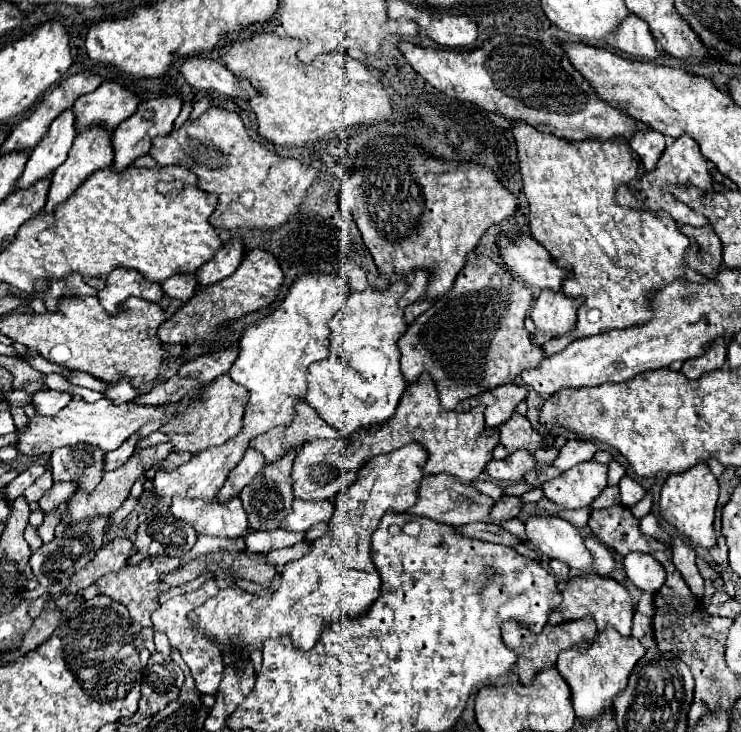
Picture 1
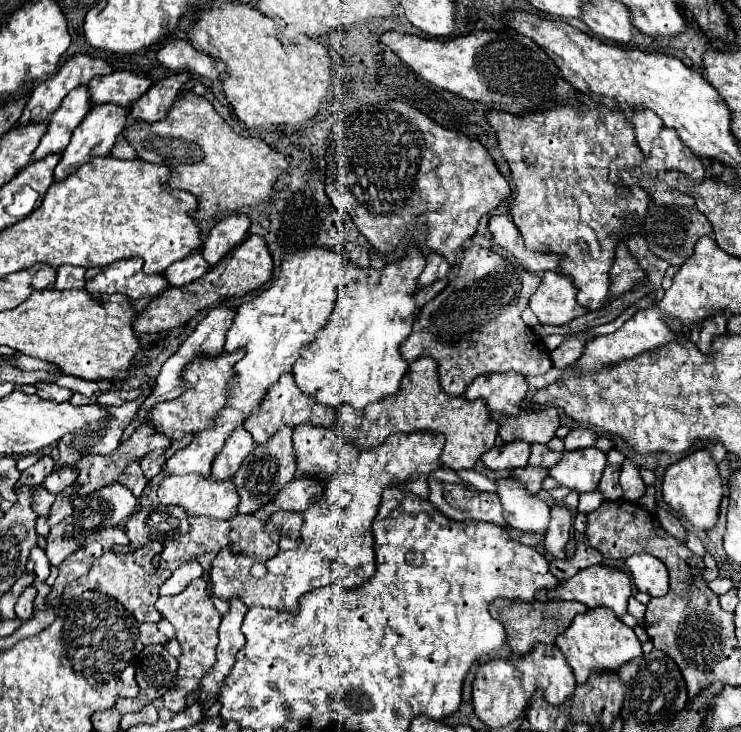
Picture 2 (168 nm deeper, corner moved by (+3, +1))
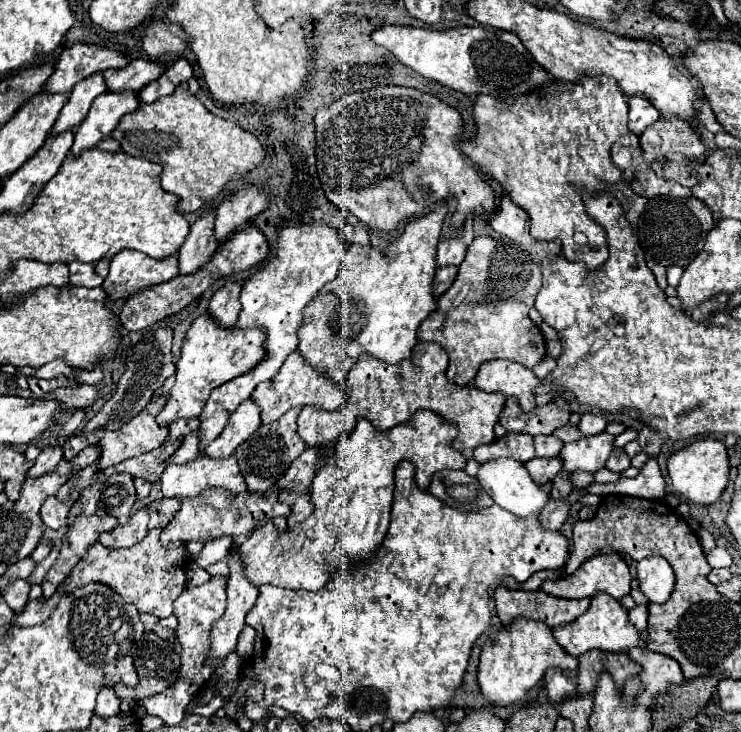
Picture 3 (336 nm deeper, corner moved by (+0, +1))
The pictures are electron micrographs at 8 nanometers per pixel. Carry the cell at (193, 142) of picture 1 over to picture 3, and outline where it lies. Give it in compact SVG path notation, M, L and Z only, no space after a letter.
M178 86L174 94L152 104L140 104L138 110L120 118L110 136L120 144L122 152L162 166L160 186L178 196L178 212L200 210L204 202L212 200L230 180L256 168L264 160L264 148L254 134L208 112L186 86Z

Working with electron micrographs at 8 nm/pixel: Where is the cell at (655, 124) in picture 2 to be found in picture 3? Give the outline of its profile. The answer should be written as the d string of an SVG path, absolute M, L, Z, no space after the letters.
M628 98L628 104L630 104L630 122L628 122L628 128L630 132L634 132L636 136L640 136L644 132L646 126L650 126L652 122L658 120L660 112L646 100L646 98Z

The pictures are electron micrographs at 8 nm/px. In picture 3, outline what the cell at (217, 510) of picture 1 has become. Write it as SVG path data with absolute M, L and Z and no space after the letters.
M206 454L198 456L196 460L190 460L186 464L170 464L162 472L162 494L166 498L190 498L192 494L198 494L206 488L226 488L232 494L240 494L246 488L244 476L236 464L234 456L228 458L210 458Z

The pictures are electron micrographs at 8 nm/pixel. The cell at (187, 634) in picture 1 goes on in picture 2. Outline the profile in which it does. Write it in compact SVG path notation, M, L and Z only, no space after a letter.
M203 578L193 580L181 594L175 596L161 596L155 604L157 612L169 620L175 628L175 636L177 642L181 644L181 658L179 658L179 678L177 678L177 686L173 690L169 690L169 694L163 696L163 706L173 710L173 712L181 712L183 704L185 704L185 696L189 692L199 690L203 676L213 668L213 664L217 662L217 644L219 644L219 624L221 624L221 616L213 606L213 600L207 594L207 582Z

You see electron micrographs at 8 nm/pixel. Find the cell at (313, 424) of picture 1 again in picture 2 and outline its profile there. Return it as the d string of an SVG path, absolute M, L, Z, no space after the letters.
M283 374L277 380L277 384L269 390L269 394L265 396L265 402L263 402L261 410L257 414L253 414L253 418L245 420L245 430L251 432L251 436L257 444L265 444L275 432L279 432L279 428L283 428L283 426L297 428L301 424L331 428L331 426L337 426L339 422L335 418L335 410L329 410L327 406L321 406L321 404L313 402L313 398L309 398L307 394L303 394L299 390L299 386L295 384L291 374Z

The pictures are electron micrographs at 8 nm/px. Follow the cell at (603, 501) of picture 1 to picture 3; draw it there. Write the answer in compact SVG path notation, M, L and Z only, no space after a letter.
M614 448L610 458L608 458L608 462L606 462L606 468L612 470L612 472L622 472L628 466L630 466L630 458L628 458L626 450L624 448Z

